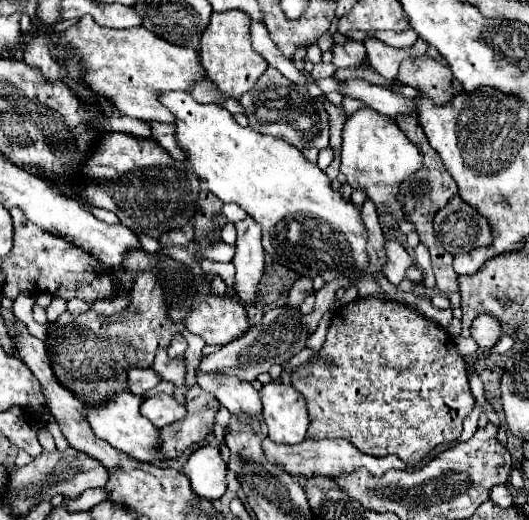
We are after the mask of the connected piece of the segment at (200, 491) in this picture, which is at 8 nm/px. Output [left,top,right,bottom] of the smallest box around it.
[183,445,227,499]

